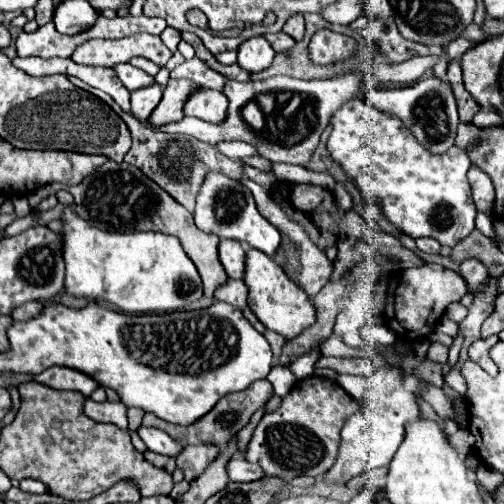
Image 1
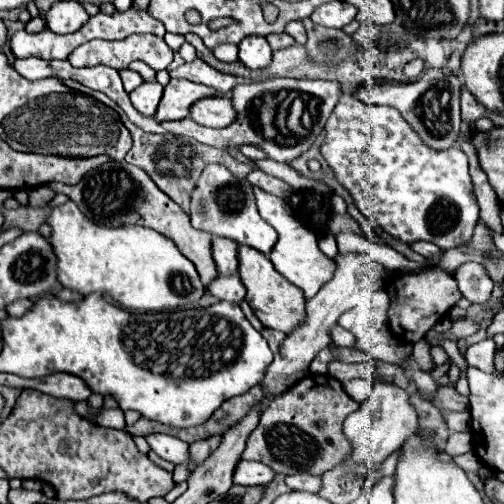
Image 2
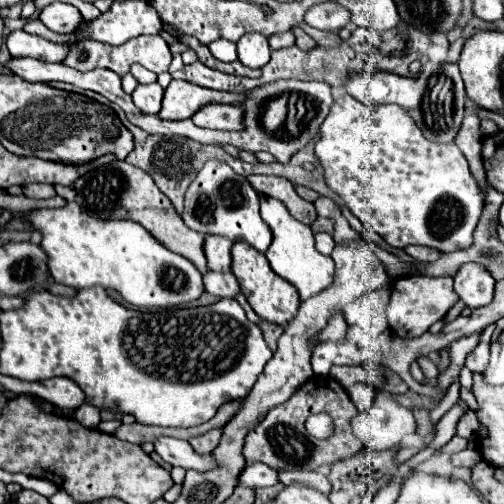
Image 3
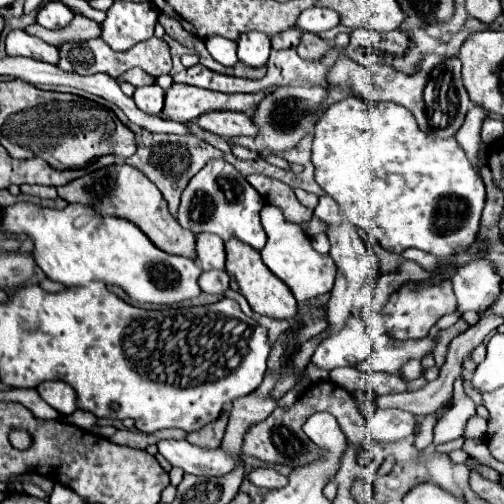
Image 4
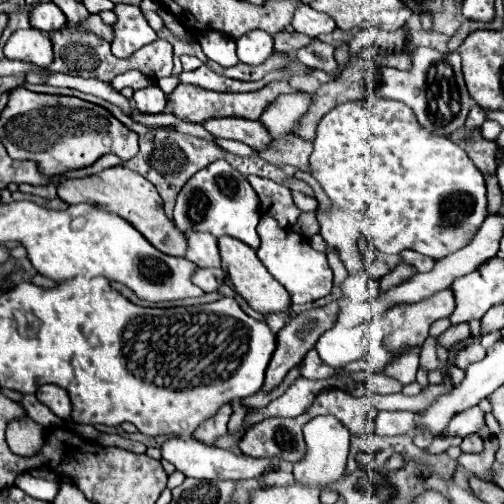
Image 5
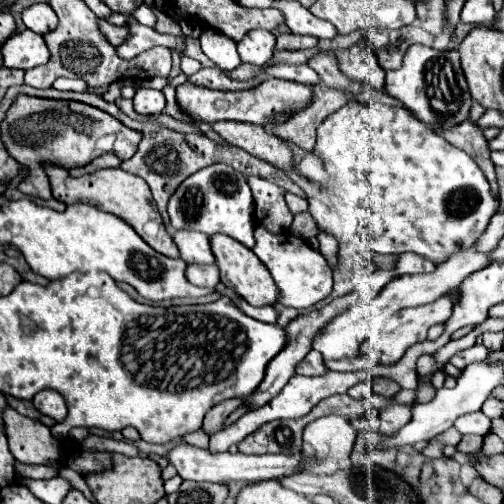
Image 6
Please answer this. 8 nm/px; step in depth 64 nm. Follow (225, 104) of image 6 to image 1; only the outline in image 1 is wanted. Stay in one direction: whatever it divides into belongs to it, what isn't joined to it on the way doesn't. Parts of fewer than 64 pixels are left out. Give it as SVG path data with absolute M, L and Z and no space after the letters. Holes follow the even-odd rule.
M170 80L168 86L164 88L164 96L162 96L160 104L156 106L156 110L152 112L148 122L154 128L158 128L164 124L182 120L184 118L182 106L184 106L184 100L188 98L188 94L192 92L192 88L198 88L198 84L194 84L190 80Z

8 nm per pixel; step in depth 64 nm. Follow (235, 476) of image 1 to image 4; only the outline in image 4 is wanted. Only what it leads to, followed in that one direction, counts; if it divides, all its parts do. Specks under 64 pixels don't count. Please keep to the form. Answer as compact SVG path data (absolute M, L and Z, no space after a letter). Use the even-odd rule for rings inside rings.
M252 468L246 478L256 484L256 486L264 486L264 488L282 488L288 484L288 478L286 476L280 476L276 470L272 468Z

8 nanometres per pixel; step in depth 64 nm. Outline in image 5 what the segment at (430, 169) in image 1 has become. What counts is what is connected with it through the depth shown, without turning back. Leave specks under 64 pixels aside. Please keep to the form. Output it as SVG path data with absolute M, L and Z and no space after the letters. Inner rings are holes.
M366 98L366 100L354 100L354 102L344 102L336 108L332 108L318 124L316 128L316 138L314 138L314 152L310 154L310 166L312 166L312 176L318 180L318 184L324 188L324 192L328 194L328 198L338 204L344 212L350 212L349 221L357 224L359 228L358 243L360 236L366 236L368 242L372 242L380 252L386 254L400 254L406 248L412 248L424 256L430 256L434 260L440 260L460 248L464 248L466 244L472 242L472 238L476 236L480 224L486 218L486 184L484 184L484 176L478 172L478 168L474 166L474 162L468 158L468 154L450 138L444 136L436 136L426 132L414 112L400 102L394 100L382 100L382 98Z

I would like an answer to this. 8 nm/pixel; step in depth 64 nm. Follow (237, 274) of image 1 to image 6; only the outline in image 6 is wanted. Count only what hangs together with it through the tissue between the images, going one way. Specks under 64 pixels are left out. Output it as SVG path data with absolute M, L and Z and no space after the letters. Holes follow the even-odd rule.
M176 230L172 236L182 260L186 260L188 264L214 264L210 236L204 236L196 230Z

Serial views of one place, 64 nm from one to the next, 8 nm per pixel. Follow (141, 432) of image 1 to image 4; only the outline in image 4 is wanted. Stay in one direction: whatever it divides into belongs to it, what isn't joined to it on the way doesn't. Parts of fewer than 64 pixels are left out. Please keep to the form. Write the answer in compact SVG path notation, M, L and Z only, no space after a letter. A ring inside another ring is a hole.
M160 440L158 452L172 466L196 476L224 476L234 468L234 460L222 450L204 450L188 440Z

